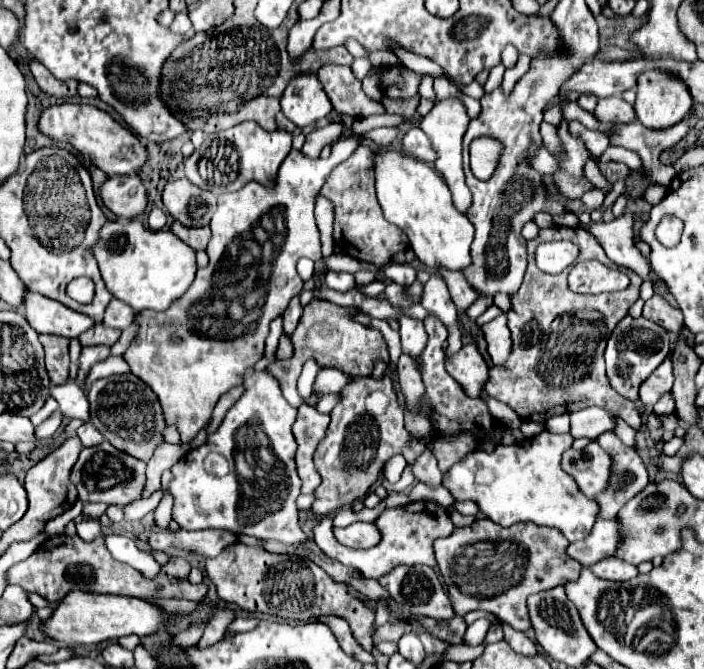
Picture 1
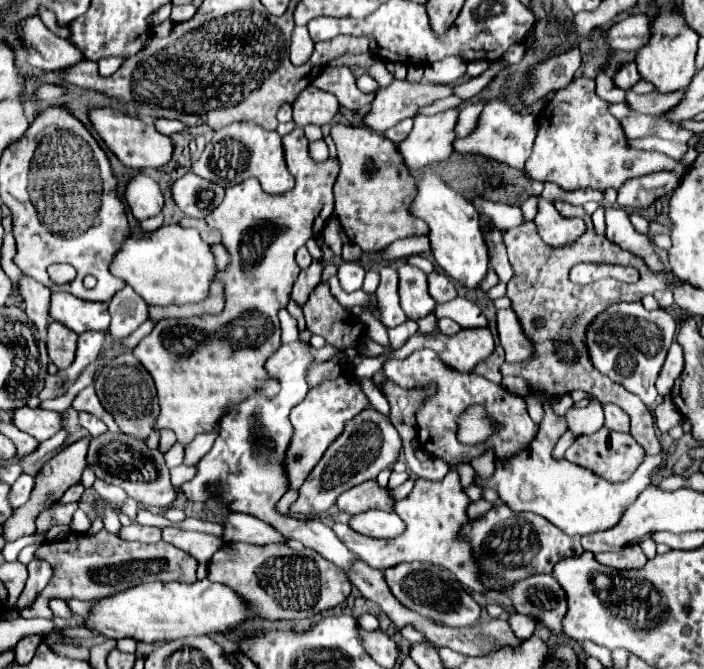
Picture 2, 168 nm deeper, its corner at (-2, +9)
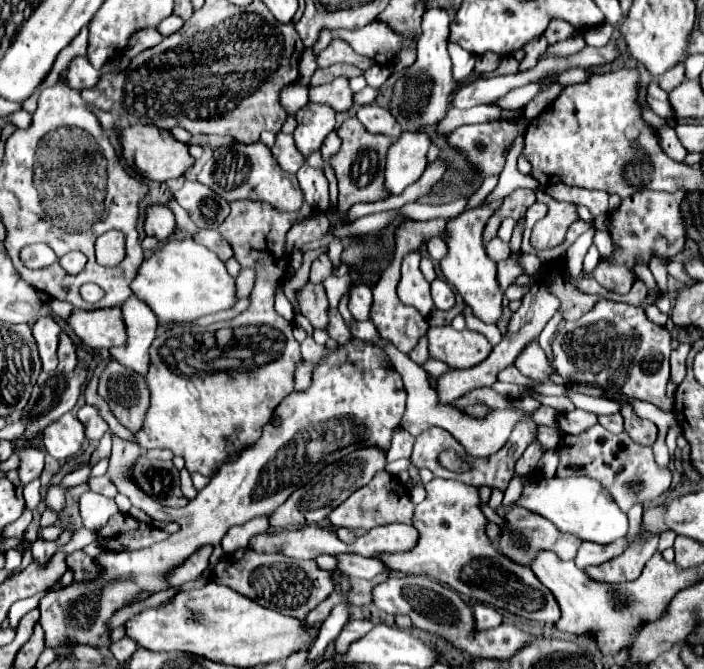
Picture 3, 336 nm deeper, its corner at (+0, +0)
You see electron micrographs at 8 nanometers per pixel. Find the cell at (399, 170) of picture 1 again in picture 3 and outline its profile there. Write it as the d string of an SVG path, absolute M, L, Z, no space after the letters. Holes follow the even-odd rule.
M498 199L498 201L492 201L484 207L478 207L478 209L472 209L472 211L466 211L462 213L460 217L452 219L448 223L448 237L446 243L448 243L448 255L440 261L440 269L446 277L448 283L452 283L458 293L464 297L464 301L472 307L472 313L484 321L484 323L490 323L490 325L498 325L500 319L502 319L502 291L498 287L498 279L496 279L496 263L486 255L486 249L484 249L484 243L482 243L482 229L486 225L486 221L490 219L490 215L500 209L504 199Z

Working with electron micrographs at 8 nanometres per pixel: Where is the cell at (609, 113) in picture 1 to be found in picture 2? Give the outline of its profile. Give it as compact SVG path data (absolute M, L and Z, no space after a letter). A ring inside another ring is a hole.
M626 90L626 104L634 112L648 114L648 116L660 116L660 114L668 112L672 106L676 106L680 102L682 94L684 94L684 90L672 92L672 94L658 94L658 92L634 94L632 90Z

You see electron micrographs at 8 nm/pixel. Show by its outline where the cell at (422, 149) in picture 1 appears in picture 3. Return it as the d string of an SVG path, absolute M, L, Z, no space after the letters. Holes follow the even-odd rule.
M364 105L358 109L356 117L362 121L362 125L370 131L370 133L384 133L392 139L398 139L402 129L400 125L394 121L394 117L388 113L388 109L378 107L378 105Z

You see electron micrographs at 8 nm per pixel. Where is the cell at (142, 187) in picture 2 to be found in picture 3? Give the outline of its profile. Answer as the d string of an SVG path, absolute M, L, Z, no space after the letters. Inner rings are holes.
M150 205L144 229L150 237L156 237L158 241L166 241L176 229L174 213L162 205Z

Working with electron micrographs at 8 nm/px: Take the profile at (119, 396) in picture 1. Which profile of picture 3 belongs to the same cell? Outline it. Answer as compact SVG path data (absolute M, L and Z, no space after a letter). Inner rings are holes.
M112 361L106 371L102 373L100 377L100 387L98 387L98 393L108 401L110 409L114 411L114 415L118 417L118 421L130 429L132 433L136 433L142 423L144 423L144 417L146 417L146 411L150 407L150 393L148 393L148 387L146 387L146 381L142 375L126 369L124 365Z

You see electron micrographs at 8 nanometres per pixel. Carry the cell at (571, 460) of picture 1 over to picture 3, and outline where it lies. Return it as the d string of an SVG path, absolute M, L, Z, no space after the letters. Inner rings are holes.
M594 425L580 435L564 435L560 447L556 449L560 463L558 463L558 477L572 477L572 475L586 475L594 477L618 503L618 507L628 513L628 509L636 503L650 503L652 499L660 497L668 491L672 483L672 473L668 467L660 467L654 461L652 447L638 445L628 437L628 433L610 433L602 425Z

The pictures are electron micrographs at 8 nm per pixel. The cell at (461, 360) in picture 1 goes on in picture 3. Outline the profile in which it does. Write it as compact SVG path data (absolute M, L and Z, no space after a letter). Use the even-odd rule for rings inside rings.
M452 325L430 327L428 343L432 359L444 361L454 369L474 367L482 363L492 351L492 345L482 333L470 329L456 331Z

